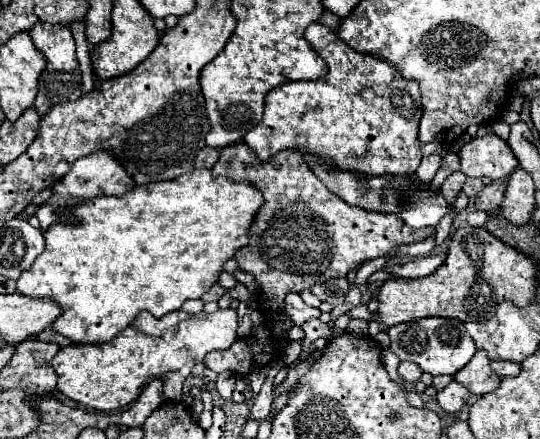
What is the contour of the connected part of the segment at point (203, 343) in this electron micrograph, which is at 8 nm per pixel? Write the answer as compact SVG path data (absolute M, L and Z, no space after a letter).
M227 308L227 310L217 310L213 314L187 314L183 310L165 314L161 320L155 320L149 312L141 312L137 316L137 320L127 326L125 330L121 330L121 334L117 334L117 338L109 340L109 342L101 342L101 346L77 346L77 344L69 344L65 348L59 350L59 354L53 358L53 368L57 372L57 390L61 394L65 394L67 398L95 408L95 410L117 410L123 408L131 402L135 402L141 394L141 390L153 380L163 380L163 396L171 402L179 402L183 392L183 380L191 374L191 368L195 364L199 364L205 354L213 352L213 350L225 350L229 348L233 342L237 340L237 312Z

